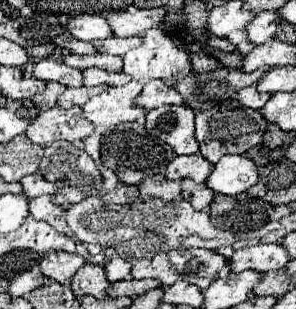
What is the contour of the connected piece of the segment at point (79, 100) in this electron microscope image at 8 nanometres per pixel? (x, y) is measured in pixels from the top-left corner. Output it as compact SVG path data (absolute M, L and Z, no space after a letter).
M102 84L102 86L96 86L96 88L88 88L88 86L80 86L80 88L66 88L60 98L58 98L58 106L60 108L70 108L70 106L82 106L86 104L86 100L90 100L92 96L104 92L108 86Z

